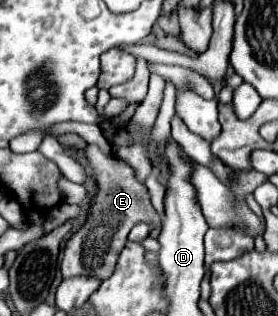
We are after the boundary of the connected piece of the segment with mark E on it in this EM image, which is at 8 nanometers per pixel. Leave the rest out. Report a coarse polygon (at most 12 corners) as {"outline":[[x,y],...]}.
{"outline":[[98,145],[98,191],[66,241],[62,277],[108,279],[136,223],[160,215],[136,171]]}

